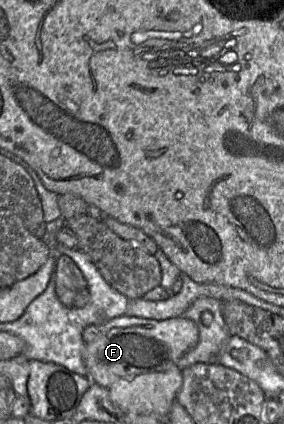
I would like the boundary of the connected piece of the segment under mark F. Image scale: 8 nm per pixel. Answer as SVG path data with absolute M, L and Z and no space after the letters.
M136 316L115 317L99 327L99 334L90 343L84 343L84 362L88 377L99 386L109 388L120 380L131 380L142 374L162 372L177 366L177 362L193 349L199 340L199 328L196 323L184 316L165 320L155 320Z

